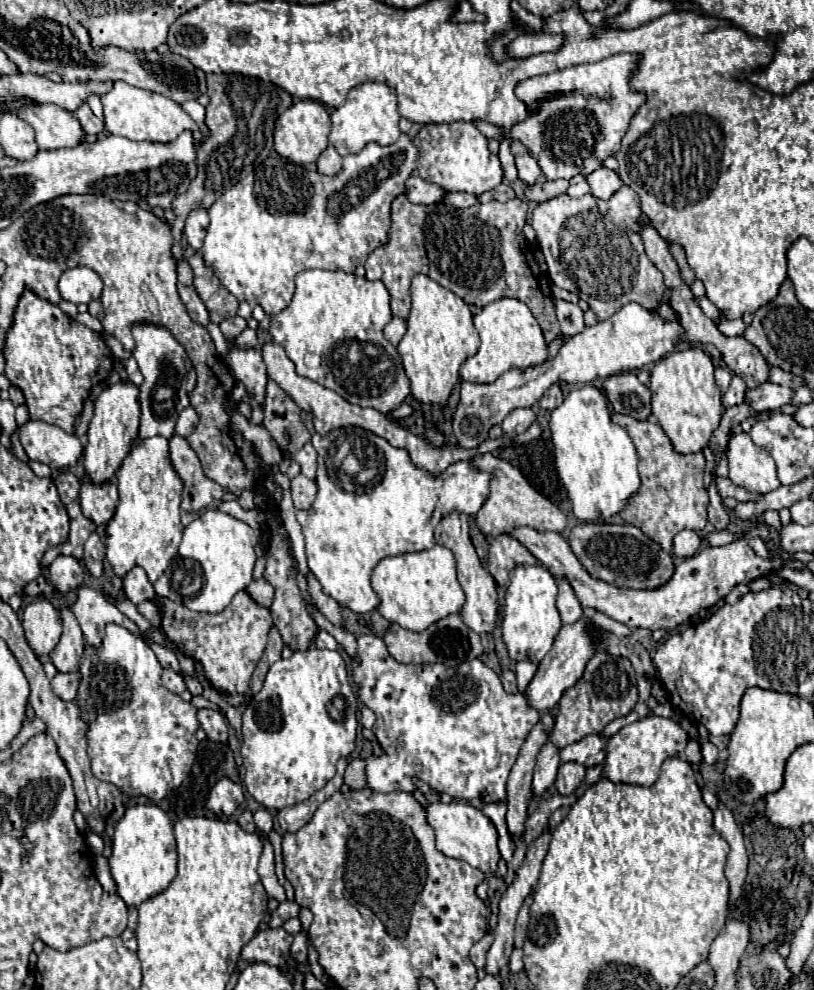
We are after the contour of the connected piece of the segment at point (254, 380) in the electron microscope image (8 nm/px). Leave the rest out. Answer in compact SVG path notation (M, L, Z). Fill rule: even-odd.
M233 347L227 353L227 363L233 371L233 377L239 379L249 395L249 405L257 407L265 403L265 385L267 385L267 367L257 349L239 349Z

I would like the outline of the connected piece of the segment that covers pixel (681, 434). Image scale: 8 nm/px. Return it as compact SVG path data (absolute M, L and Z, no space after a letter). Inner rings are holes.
M701 347L673 351L655 363L651 371L651 407L659 425L671 439L677 453L697 453L707 447L723 413L721 391L715 385L713 361Z

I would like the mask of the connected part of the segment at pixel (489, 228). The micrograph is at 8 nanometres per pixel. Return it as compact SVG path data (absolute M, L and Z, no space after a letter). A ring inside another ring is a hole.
M405 195L391 203L389 243L377 247L367 257L367 279L381 279L391 293L391 311L395 317L407 317L411 299L409 285L419 271L459 295L465 303L485 307L503 297L523 301L539 321L547 341L553 341L561 329L553 309L549 277L539 271L533 249L523 235L527 203L521 199L477 203L475 207L455 209L443 203L413 205Z

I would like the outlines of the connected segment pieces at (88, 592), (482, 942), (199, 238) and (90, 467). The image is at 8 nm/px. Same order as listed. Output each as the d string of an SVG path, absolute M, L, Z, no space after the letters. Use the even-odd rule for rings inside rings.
M79 587L77 599L73 603L73 613L83 629L83 637L87 645L99 645L103 639L103 631L107 623L117 623L127 627L133 635L141 637L139 627L125 617L117 607L113 607L101 593L91 587Z
M485 933L483 939L479 939L479 941L473 945L473 949L471 949L471 961L475 963L477 969L483 969L483 967L485 967L485 955L487 955L491 943L493 943L493 935L491 935L491 933Z
M197 207L197 209L189 211L187 221L185 221L185 237L195 251L199 251L201 245L203 245L203 239L205 239L205 233L207 233L207 223L209 223L207 209Z
M119 381L105 387L95 399L95 411L87 429L87 447L85 447L85 471L95 483L103 483L115 477L115 471L121 467L125 455L131 449L139 433L139 387L131 381Z

